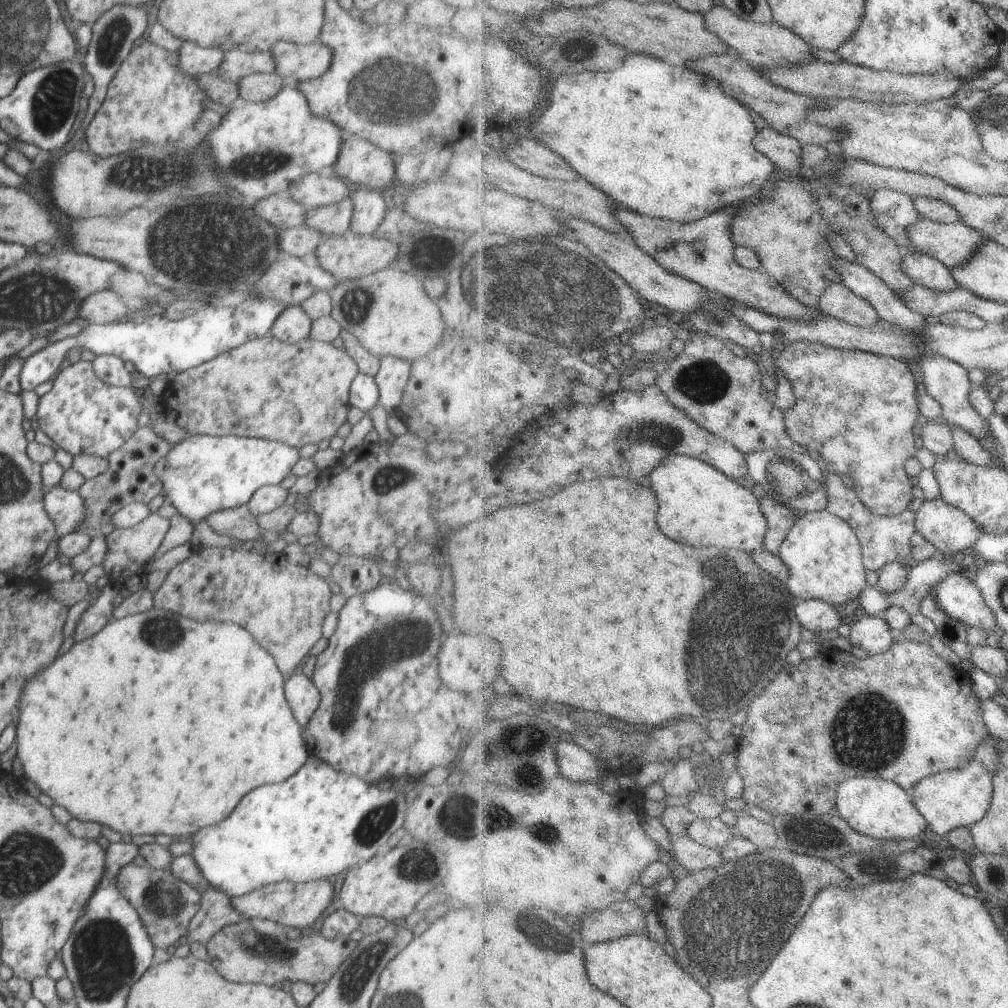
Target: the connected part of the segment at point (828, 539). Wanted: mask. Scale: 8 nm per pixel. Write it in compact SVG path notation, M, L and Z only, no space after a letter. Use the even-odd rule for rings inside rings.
M830 510L802 513L779 554L790 570L787 588L797 601L821 599L839 607L860 599L871 586L858 534L846 520Z

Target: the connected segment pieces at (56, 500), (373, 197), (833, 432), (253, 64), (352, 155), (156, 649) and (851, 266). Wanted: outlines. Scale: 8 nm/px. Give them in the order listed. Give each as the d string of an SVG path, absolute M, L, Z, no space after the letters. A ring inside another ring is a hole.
M60 484L44 493L43 502L50 520L54 520L56 536L54 536L52 544L48 546L48 552L42 556L42 560L38 564L32 565L30 575L57 557L58 548L56 548L56 544L58 544L58 540L62 536L79 532L80 526L88 514L88 508L84 506L84 500L80 497L79 492L65 490Z
M356 188L350 196L354 208L360 208L352 214L352 230L359 236L374 235L381 227L378 224L386 216L386 204L382 196L376 190L366 188Z
M808 341L786 343L781 350L783 353L777 360L778 373L791 380L797 398L796 405L786 411L792 438L802 450L818 457L825 473L848 478L864 504L876 514L897 516L907 512L915 499L907 464L918 454L916 434L912 428L923 421L920 417L922 390L917 367L892 356L857 349L836 349Z
M269 49L265 52L226 51L217 72L222 80L240 81L252 74L274 73L276 62Z
M357 134L342 142L340 156L330 171L360 186L382 188L394 178L394 162L390 152Z
M151 608L146 612L131 614L120 620L112 620L97 634L75 642L65 654L42 668L36 676L24 682L20 702L16 740L16 759L22 764L27 783L32 783L40 792L49 796L55 804L66 808L73 819L100 823L109 826L121 835L168 835L188 836L226 820L240 798L250 790L277 784L296 774L306 762L310 752L304 740L303 728L298 725L285 694L286 676L276 666L274 658L254 638L236 624L220 624L220 621L194 622L177 613ZM146 772L156 772L156 782L146 782Z
M838 257L832 264L836 272L842 274L843 284L852 288L858 296L868 298L870 303L878 308L885 323L894 322L902 330L918 334L928 326L926 318L918 310L912 310L899 292L863 263L850 262L846 258Z

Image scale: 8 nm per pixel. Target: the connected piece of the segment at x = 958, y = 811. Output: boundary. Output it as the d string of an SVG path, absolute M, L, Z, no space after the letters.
M989 733L988 740L984 740L984 742L976 748L976 753L974 758L972 758L971 764L968 764L966 768L940 772L927 779L923 779L920 785L913 790L916 806L918 806L924 818L928 821L930 836L934 838L934 840L955 831L956 828L971 828L986 816L993 794L993 778L1003 765L1005 765L1004 757L1002 753L998 751L997 746L997 738Z

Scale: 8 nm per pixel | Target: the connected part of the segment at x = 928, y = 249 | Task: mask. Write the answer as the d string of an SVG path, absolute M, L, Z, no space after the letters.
M920 219L910 228L915 251L930 254L948 269L956 269L978 252L980 244L988 240L988 234L970 228L964 222L942 223Z

